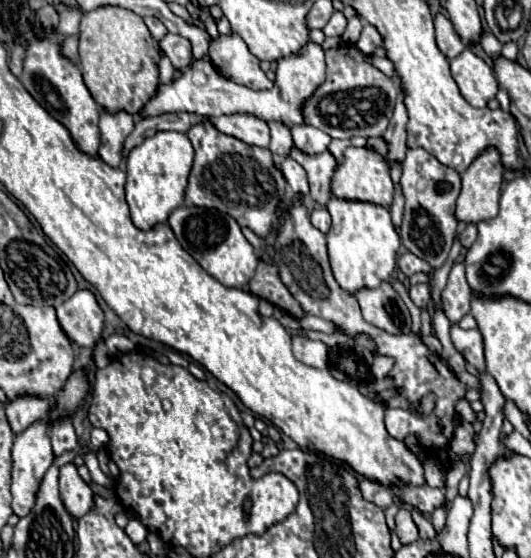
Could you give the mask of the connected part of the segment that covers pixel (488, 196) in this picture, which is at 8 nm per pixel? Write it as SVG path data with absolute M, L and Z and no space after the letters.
M495 149L483 151L461 175L461 193L455 217L465 223L493 219L499 211L503 167Z

